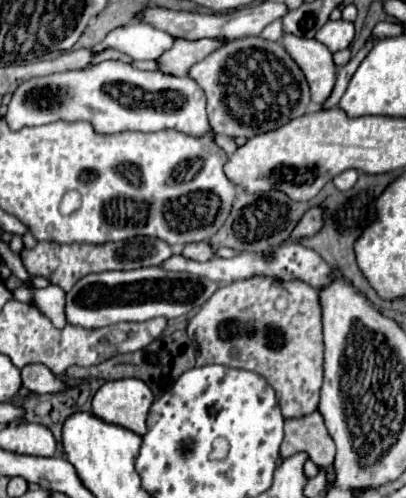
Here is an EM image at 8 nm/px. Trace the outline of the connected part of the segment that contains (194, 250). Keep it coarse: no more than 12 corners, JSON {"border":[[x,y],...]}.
{"border":[[208,241],[184,245],[182,255],[208,261],[216,249]]}

